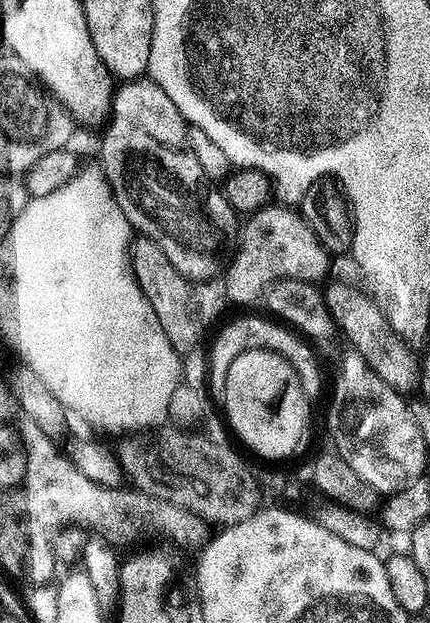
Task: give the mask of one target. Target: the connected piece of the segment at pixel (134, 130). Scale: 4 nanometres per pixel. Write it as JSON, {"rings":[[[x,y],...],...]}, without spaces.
{"rings":[[[149,77],[122,82],[113,92],[113,109],[103,134],[99,166],[130,228],[155,241],[185,279],[198,281],[220,276],[237,249],[239,215],[226,199],[224,190],[203,173],[203,165],[199,165],[199,157],[191,149],[185,118],[175,109],[175,101],[167,97],[164,86]]]}

